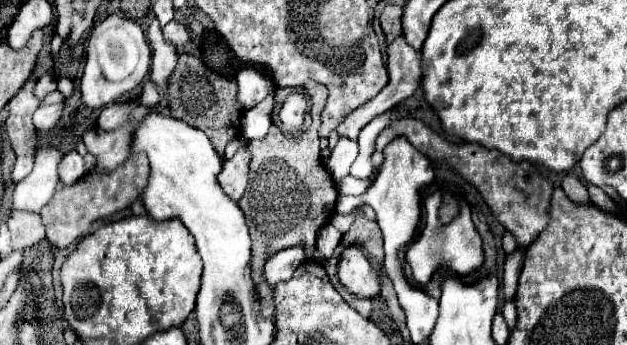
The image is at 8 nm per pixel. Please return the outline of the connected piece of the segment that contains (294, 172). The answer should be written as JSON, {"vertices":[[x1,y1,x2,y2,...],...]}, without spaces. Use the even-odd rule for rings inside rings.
{"vertices":[[305,82,305,92,312,97,312,122,311,126,301,136,287,136,277,126,269,128,269,134,263,140,251,140,249,150,253,154,249,184,239,200,239,206,245,212,247,226,253,238,253,282,259,292,261,300,261,314,275,322,275,306,273,306,273,290,261,288,261,274,265,262,279,250,289,248,297,242,305,242,307,254,315,248,317,230,329,222,335,210,337,190,335,184,325,170,321,150,319,150,319,136,317,128,321,124,321,112,325,106,327,90,323,84]]}

